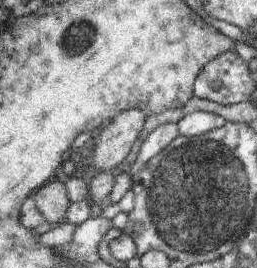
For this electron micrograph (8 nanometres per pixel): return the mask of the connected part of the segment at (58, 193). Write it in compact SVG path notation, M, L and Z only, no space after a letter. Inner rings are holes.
M56 179L51 183L47 183L47 185L43 185L33 195L33 199L47 223L56 225L59 222L66 221L66 213L71 201L64 183Z

